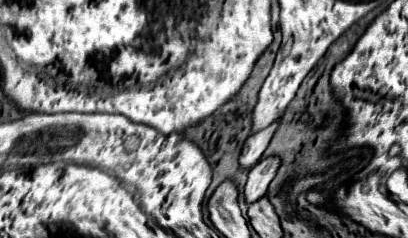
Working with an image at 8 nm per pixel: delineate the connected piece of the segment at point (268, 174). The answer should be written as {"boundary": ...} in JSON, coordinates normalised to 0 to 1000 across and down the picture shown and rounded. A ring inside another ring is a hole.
{"boundary":[[[652,660],[613,718],[608,769],[598,786],[598,819],[603,819],[608,853],[623,853],[652,819],[657,777],[667,769],[667,752],[676,744],[676,727],[686,710],[686,685],[691,685],[686,660]]]}

